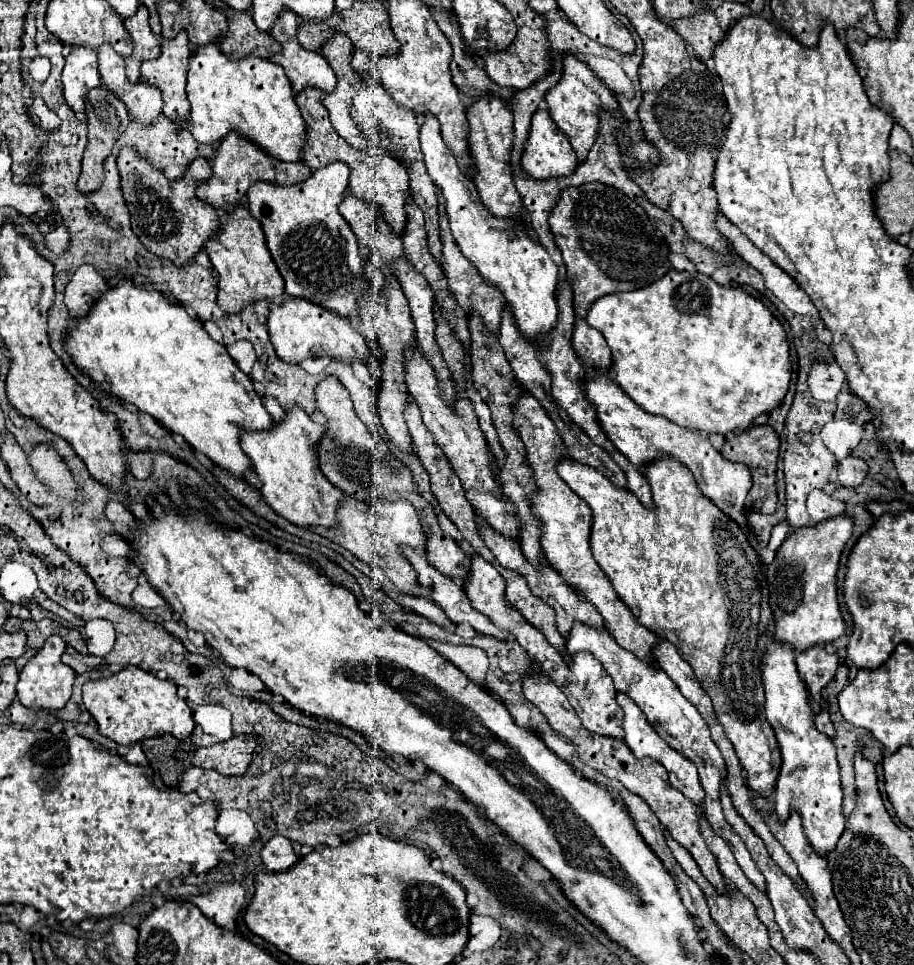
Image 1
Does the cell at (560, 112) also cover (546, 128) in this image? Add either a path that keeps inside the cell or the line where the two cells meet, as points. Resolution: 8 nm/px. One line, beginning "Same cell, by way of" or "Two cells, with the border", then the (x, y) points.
Two cells, with the border (545, 107), (548, 109), (553, 122), (567, 134), (567, 138), (571, 141), (571, 146), (577, 155), (578, 163)

